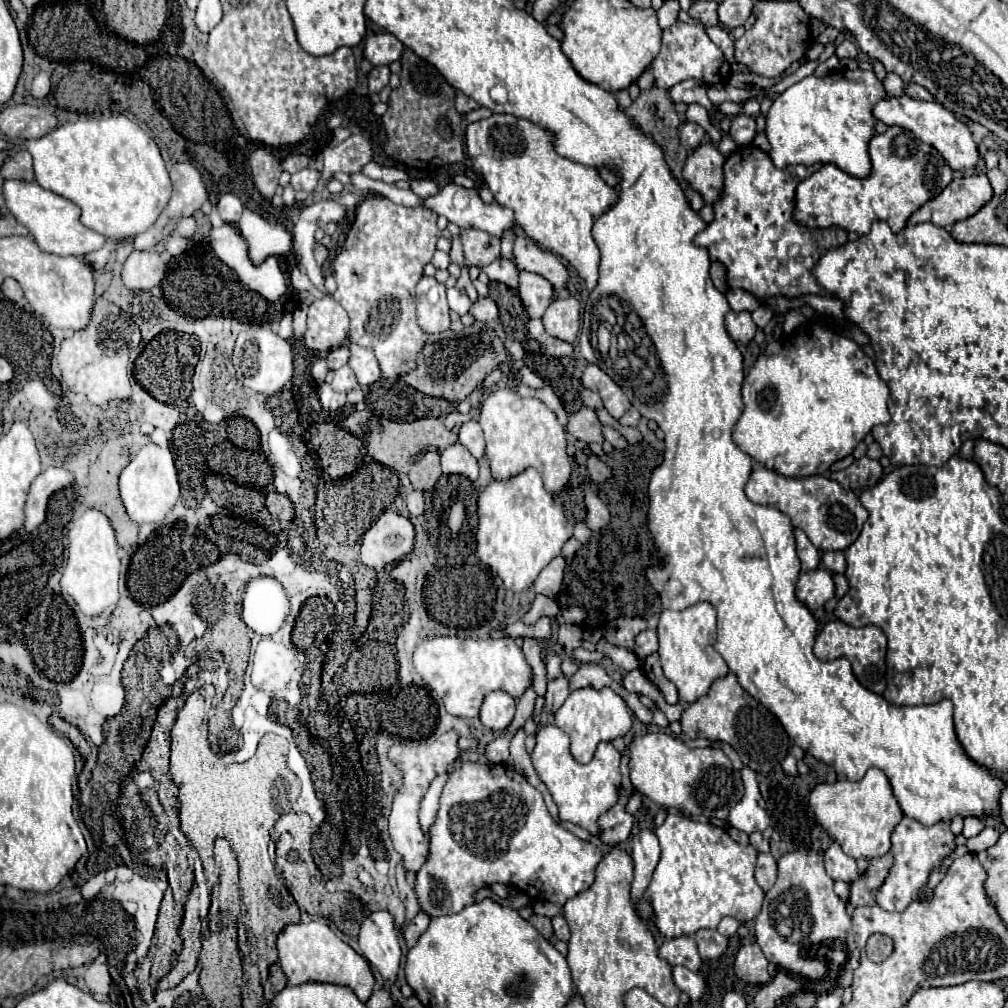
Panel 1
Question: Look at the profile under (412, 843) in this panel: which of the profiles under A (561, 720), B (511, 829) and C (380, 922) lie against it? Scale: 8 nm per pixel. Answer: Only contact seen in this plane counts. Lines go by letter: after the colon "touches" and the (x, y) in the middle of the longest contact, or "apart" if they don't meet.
A: apart
B: touches (426, 857)
C: apart

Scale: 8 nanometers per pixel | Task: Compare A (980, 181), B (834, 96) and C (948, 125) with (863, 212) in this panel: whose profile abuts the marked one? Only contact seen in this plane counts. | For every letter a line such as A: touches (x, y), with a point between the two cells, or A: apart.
A: touches (929, 200)
B: touches (851, 174)
C: touches (925, 143)

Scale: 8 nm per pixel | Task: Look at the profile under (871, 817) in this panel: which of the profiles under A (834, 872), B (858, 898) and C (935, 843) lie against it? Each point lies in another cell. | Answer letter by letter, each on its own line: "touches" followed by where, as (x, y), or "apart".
A: touches (843, 850)
B: touches (879, 856)
C: touches (891, 832)

